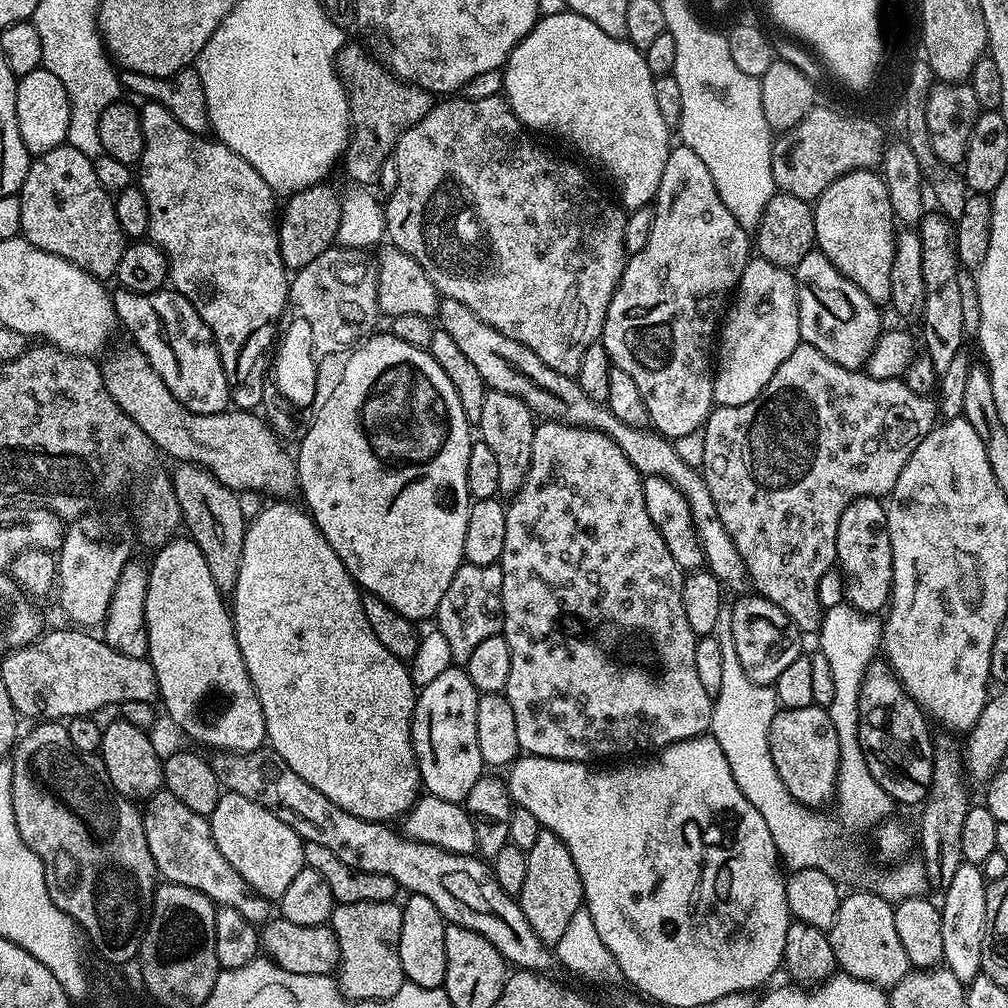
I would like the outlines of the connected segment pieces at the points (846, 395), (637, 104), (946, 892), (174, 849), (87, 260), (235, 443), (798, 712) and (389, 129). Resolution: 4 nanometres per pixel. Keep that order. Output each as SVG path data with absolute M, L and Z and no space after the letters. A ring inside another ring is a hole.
M801 342L774 370L774 378L762 386L762 394L753 398L750 402L742 402L742 406L726 406L725 408L713 407L712 413L704 421L703 434L706 442L706 458L702 475L706 486L710 490L710 498L714 498L714 507L718 510L718 518L722 520L722 526L726 528L726 534L730 536L734 544L734 550L744 563L747 579L752 579L752 584L759 595L764 596L774 606L778 606L798 626L801 633L819 633L820 624L824 620L825 609L818 602L818 582L822 574L833 571L836 564L836 531L838 530L838 518L842 518L842 510L857 496L874 496L877 498L887 497L892 491L894 482L898 482L898 474L902 474L902 466L914 454L918 442L930 434L938 420L938 408L931 399L920 396L914 390L905 386L903 379L875 380L867 371L855 368L843 368L838 362L830 362L822 350L814 350L814 346Z
M565 10L558 14L541 16L530 30L530 34L526 34L526 38L522 38L522 42L518 42L515 50L508 55L508 63L504 65L502 71L504 75L502 95L525 129L541 128L544 132L557 132L558 135L565 136L570 143L577 144L586 155L593 156L600 164L605 164L609 174L616 179L616 184L620 187L618 200L625 209L646 208L655 201L658 182L662 182L662 169L666 166L666 158L670 151L670 143L668 144L670 130L666 122L662 122L662 114L654 99L654 77L650 66L646 66L644 54L629 44L627 39L606 34L606 30L598 30L598 26L590 22L590 18L582 18L577 12Z
M961 862L954 870L947 888L943 889L944 904L939 905L942 918L942 964L965 986L971 984L974 977L982 972L982 938L986 926L986 890L981 865Z
M161 790L148 797L142 808L144 829L146 830L146 846L150 846L150 854L156 863L156 871L169 884L190 886L190 890L198 890L206 894L213 904L238 910L242 918L252 924L263 926L273 919L274 904L265 896L259 896L249 884L222 858L222 850L212 837L212 826L207 816L194 814L183 802L178 802L174 794Z
M67 142L35 157L18 193L22 206L20 230L38 250L66 258L66 262L94 277L112 278L124 253L126 237L118 226L118 214L114 214L113 197L98 182L92 162L93 157L74 150Z
M135 346L127 347L110 353L108 361L103 361L104 385L110 398L118 402L118 406L150 437L163 455L165 452L166 455L173 456L173 461L181 464L196 464L200 468L205 468L214 478L218 478L218 482L222 482L237 494L259 492L268 498L288 498L291 497L288 496L291 492L297 491L296 462L293 453L291 451L288 453L280 445L281 437L273 431L263 415L255 416L252 412L232 412L233 410L214 414L192 412L186 406L182 406L182 402L178 402L174 394L170 394L166 382L158 378L146 354L142 354L142 350Z
M815 704L805 708L780 708L773 711L770 722L770 758L774 762L774 770L778 770L778 778L796 800L809 806L824 806L831 801L836 789L836 774L838 772L838 734L834 734L834 722L830 722L827 708L818 708Z
M346 42L336 53L336 75L344 85L350 113L350 139L342 157L342 168L360 186L377 183L383 163L394 156L398 138L410 130L431 110L433 93L419 88L409 80L402 80L385 66L363 43Z

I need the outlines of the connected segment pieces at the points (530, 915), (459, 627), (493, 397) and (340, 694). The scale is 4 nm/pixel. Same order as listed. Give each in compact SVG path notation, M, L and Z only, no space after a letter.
M541 830L538 842L530 846L526 882L522 882L518 903L522 914L526 914L526 922L530 922L534 934L545 946L555 946L558 938L566 934L566 926L570 926L574 910L584 904L584 887L582 878L578 878L578 870L574 870L574 858L570 858L570 850L566 850L566 846L552 832Z
M499 563L486 566L461 564L450 581L446 594L442 594L442 602L438 602L438 610L434 624L440 627L440 636L453 656L453 661L466 662L470 654L486 638L501 635L504 627L504 611L502 610L502 570Z
M489 391L482 406L482 422L478 426L478 436L490 446L494 459L498 462L498 486L506 497L516 496L530 474L530 458L534 458L534 434L537 421L534 413L518 398L505 392Z
M292 502L269 503L247 525L242 546L242 570L238 570L236 589L230 594L232 625L236 631L236 641L242 650L242 658L246 662L246 670L250 674L250 682L258 694L258 702L262 702L267 743L288 763L290 770L298 774L298 778L310 782L310 786L326 794L326 798L342 806L342 810L363 820L392 822L395 816L400 818L408 813L422 792L420 771L412 745L412 715L416 709L418 688L417 685L412 685L412 676L408 673L409 665L390 654L390 650L386 650L386 646L382 646L382 642L374 638L374 630L370 630L370 622L366 622L366 610L362 610L361 589L338 558L338 554L334 554L330 542L326 542L326 538L303 507L298 508L288 503Z

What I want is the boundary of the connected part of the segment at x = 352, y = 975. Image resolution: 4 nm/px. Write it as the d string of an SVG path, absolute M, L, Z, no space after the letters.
M350 902L332 909L332 932L340 947L338 983L340 991L352 1000L388 1000L404 983L398 958L398 938L402 934L402 907L399 903Z

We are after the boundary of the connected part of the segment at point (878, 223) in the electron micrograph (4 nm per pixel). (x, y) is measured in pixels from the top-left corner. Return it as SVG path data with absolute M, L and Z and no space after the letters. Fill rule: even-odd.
M875 171L866 172L848 172L842 178L838 178L834 182L830 182L830 186L826 186L826 190L822 190L822 194L816 197L814 201L814 230L816 231L816 248L826 258L830 258L830 262L842 273L846 278L850 278L850 282L854 282L854 286L858 286L858 290L862 290L862 294L866 294L866 298L870 298L877 306L887 305L890 301L890 266L894 263L894 250L896 249L896 234L898 231L898 221L892 214L890 206L890 198L888 191L884 185L883 175L877 174Z

